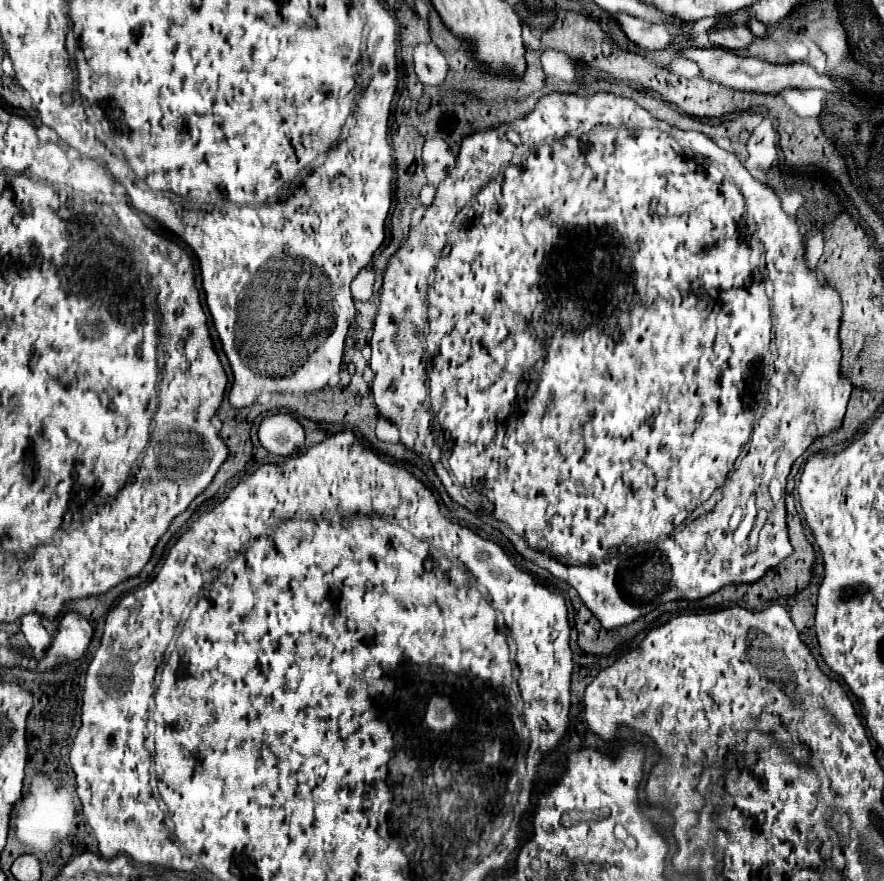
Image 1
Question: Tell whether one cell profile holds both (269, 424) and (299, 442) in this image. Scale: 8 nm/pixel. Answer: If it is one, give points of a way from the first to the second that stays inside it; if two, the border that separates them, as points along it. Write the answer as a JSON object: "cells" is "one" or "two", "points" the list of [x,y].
{"cells":"one","points":[[287,424]]}

